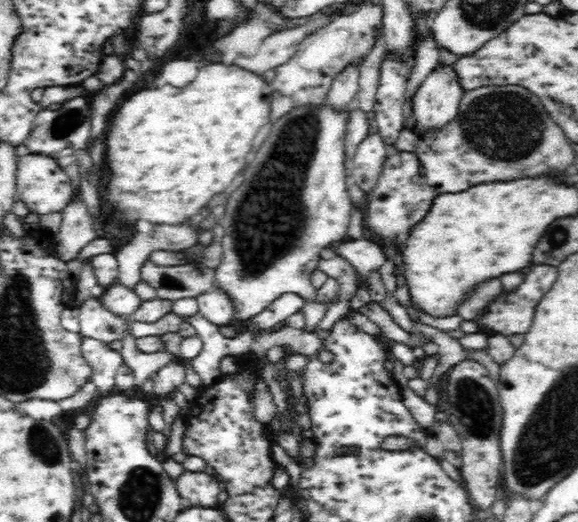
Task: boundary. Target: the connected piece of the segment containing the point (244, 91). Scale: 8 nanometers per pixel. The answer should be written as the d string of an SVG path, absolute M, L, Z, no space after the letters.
M215 63L215 65L201 67L197 79L191 85L187 85L187 87L179 89L179 87L163 85L159 89L141 91L141 93L133 95L131 99L127 99L125 105L121 107L121 111L117 111L117 117L113 115L111 131L109 131L109 137L107 137L107 151L109 151L107 165L111 169L111 183L107 185L107 191L102 193L102 197L107 200L107 203L110 203L111 210L116 212L113 212L111 218L119 219L121 223L127 223L127 225L133 224L135 232L151 233L153 225L177 225L195 216L200 212L199 209L201 207L204 208L215 195L223 193L233 183L233 179L237 177L237 173L241 169L245 169L247 155L249 155L249 151L253 151L253 139L257 137L257 131L263 125L269 125L269 121L271 121L271 97L273 93L272 85L267 83L261 75L254 73L254 71L248 71L239 65L221 65L221 63Z

